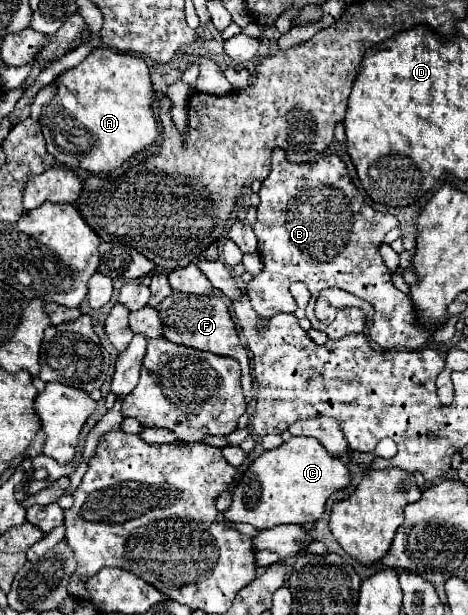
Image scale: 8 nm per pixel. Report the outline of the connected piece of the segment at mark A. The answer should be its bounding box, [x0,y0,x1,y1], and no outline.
[38,47,158,175]

